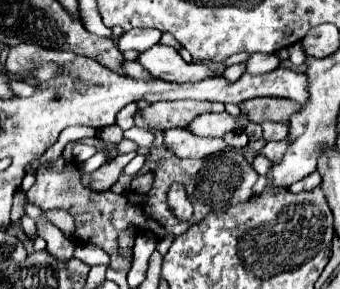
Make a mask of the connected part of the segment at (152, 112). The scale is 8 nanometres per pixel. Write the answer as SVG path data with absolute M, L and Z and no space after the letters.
M196 100L154 102L146 110L142 110L148 126L158 130L186 128L196 116L204 112L218 112L218 102L196 102Z

